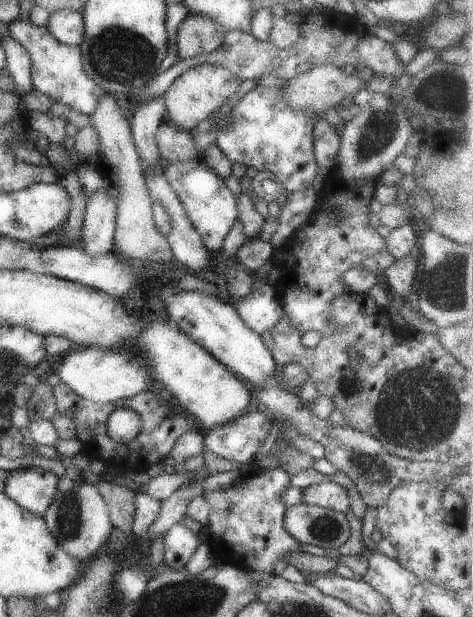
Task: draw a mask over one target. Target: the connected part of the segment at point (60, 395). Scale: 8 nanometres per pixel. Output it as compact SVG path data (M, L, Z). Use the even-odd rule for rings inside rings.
M61 382L53 386L53 395L57 412L72 418L74 422L77 430L76 438L82 444L81 453L90 458L102 460L107 466L120 467L122 470L146 471L151 466L164 461L182 434L192 431L203 432L200 422L192 415L186 416L180 410L180 405L168 404L160 396L154 396L150 392L140 392L132 398L120 400L114 404L100 404L78 396L72 388L68 388ZM116 408L130 408L140 416L140 432L130 444L118 444L108 436L106 422Z

